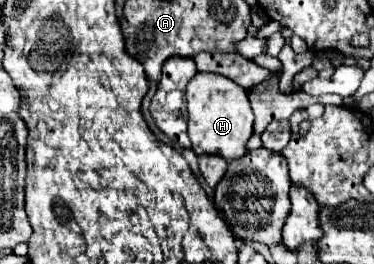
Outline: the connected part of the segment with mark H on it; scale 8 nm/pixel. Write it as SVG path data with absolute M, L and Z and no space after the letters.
M198 71L186 87L186 103L188 103L188 135L196 155L216 153L232 161L246 153L246 141L252 135L254 113L250 109L248 93L242 91L238 83L218 73L214 75Z

